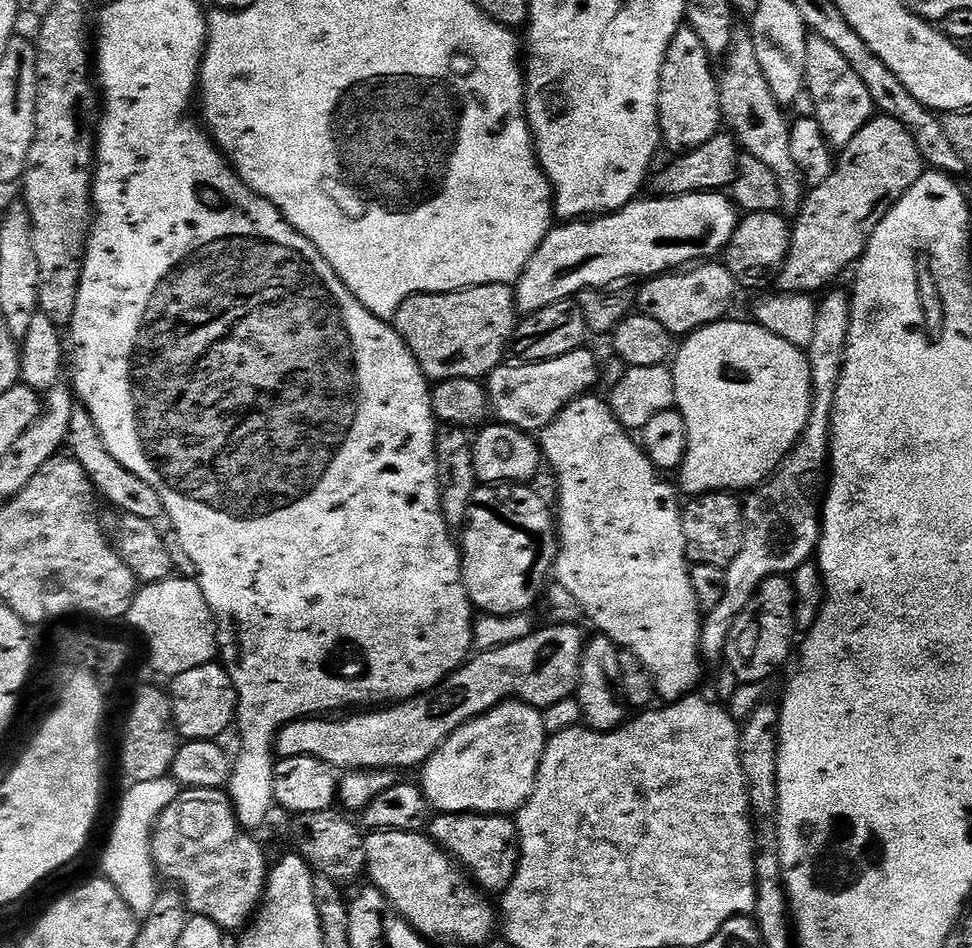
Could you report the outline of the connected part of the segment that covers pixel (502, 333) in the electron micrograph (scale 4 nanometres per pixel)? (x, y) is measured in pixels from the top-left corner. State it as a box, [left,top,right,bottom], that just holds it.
[394,284,518,382]

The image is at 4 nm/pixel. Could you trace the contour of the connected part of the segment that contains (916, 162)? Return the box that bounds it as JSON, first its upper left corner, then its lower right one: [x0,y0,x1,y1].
[778,114,926,294]

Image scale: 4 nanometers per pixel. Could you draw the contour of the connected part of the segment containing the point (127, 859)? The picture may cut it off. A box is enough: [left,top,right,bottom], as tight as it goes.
[103,775,182,918]

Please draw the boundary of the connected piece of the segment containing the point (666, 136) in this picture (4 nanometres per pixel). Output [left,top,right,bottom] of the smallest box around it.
[658,27,721,154]

